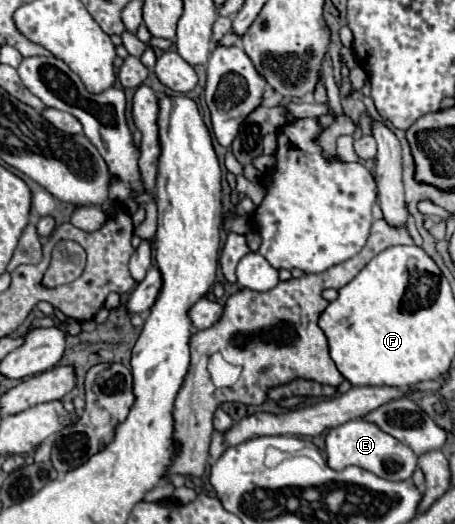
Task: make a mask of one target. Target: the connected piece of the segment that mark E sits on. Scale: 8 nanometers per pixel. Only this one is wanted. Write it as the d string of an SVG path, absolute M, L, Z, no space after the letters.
M350 420L342 426L332 428L326 436L326 454L328 466L334 470L342 470L346 466L360 466L386 480L410 480L418 462L418 456L410 446L382 432L376 424L364 420Z

